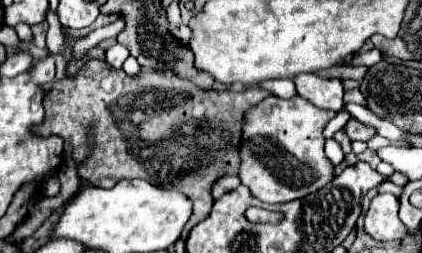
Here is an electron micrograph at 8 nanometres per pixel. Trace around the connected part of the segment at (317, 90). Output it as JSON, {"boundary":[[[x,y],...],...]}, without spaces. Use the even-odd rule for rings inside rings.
{"boundary":[[[303,73],[293,79],[297,95],[321,109],[339,111],[343,103],[343,85],[339,79],[323,79],[313,73]]]}

